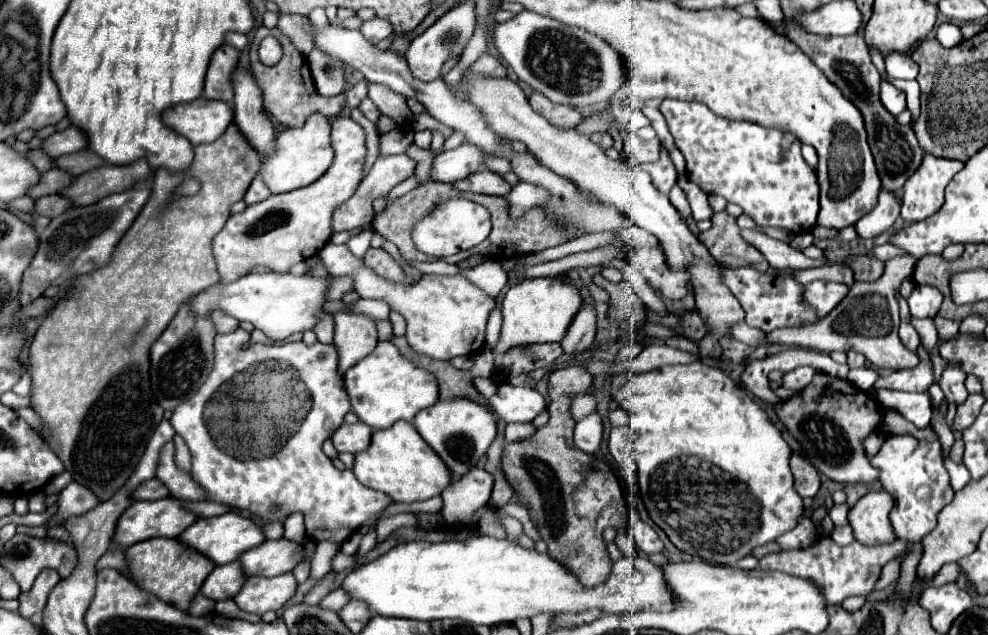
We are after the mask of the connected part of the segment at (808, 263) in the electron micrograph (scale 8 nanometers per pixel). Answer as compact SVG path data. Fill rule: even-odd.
M741 229L741 235L747 243L753 243L757 251L769 261L773 269L779 271L793 271L793 269L809 269L809 267L823 267L829 263L829 259L809 259L801 251L793 249L789 243L773 239L765 233L753 231L753 229Z

